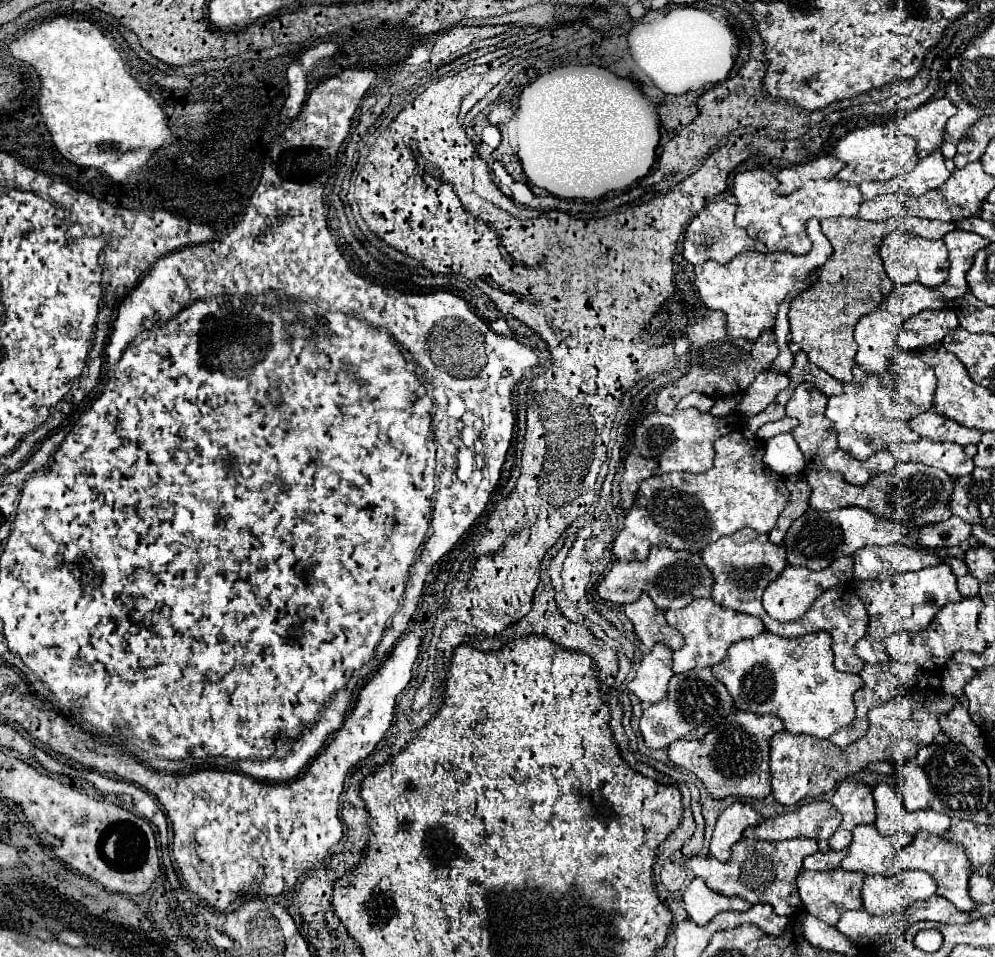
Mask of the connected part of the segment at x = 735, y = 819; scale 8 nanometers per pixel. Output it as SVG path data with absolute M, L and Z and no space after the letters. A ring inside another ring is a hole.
M747 803L729 805L717 819L713 837L711 837L711 855L719 861L729 861L731 847L743 837L747 827L761 823L761 815Z

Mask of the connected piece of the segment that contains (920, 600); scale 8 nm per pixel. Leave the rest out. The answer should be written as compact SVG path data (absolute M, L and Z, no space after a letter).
M937 563L935 567L927 567L913 573L899 573L887 581L859 581L863 605L869 613L869 627L865 639L857 641L855 653L865 663L881 663L887 661L887 653L883 641L899 631L921 631L929 625L929 621L937 615L937 611L947 603L961 601L961 593L957 591L957 577L951 567L945 563Z

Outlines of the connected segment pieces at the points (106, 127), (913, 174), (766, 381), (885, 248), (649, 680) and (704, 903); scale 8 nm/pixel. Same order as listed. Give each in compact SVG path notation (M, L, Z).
M55 17L53 21L41 23L39 27L27 31L23 37L15 39L9 51L15 59L25 61L37 69L41 77L39 109L49 133L53 135L55 147L67 161L79 167L99 169L107 173L115 183L125 183L131 173L145 169L147 161L155 153L175 141L175 133L167 123L165 111L125 69L125 63L121 59L121 53L115 49L113 39L103 35L93 23L83 19Z
M935 151L933 155L919 159L917 167L905 175L899 175L891 181L871 181L871 183L861 183L859 189L863 193L863 201L873 199L877 195L883 193L911 193L915 197L937 189L939 185L943 185L949 179L949 171L945 167L945 157L941 155L941 151Z
M769 369L757 375L757 379L745 391L743 401L739 403L737 411L745 417L753 417L761 413L787 385L789 385L789 377L785 373L775 373Z
M897 229L883 239L879 255L883 259L885 273L891 277L893 283L919 281L923 285L935 287L935 285L941 285L947 279L949 261L947 261L947 247L943 245L943 241L927 241L927 239L921 239L913 233Z
M657 643L641 659L641 667L635 673L635 679L627 683L627 689L635 693L645 703L657 703L667 697L667 683L673 675L671 671L673 651L663 643Z
M695 877L685 889L683 901L689 913L689 919L695 921L697 925L707 925L721 911L747 911L751 907L751 903L739 897L725 897L725 895L713 893L699 877Z

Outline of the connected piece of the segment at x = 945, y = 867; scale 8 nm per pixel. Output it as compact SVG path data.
M917 833L913 843L909 847L905 847L897 857L897 867L899 869L921 869L927 871L935 881L937 881L937 893L941 893L943 897L947 897L957 909L961 911L973 911L977 907L977 903L969 897L969 873L973 871L969 865L969 859L963 853L961 845L949 843L939 835L931 835L931 833Z

